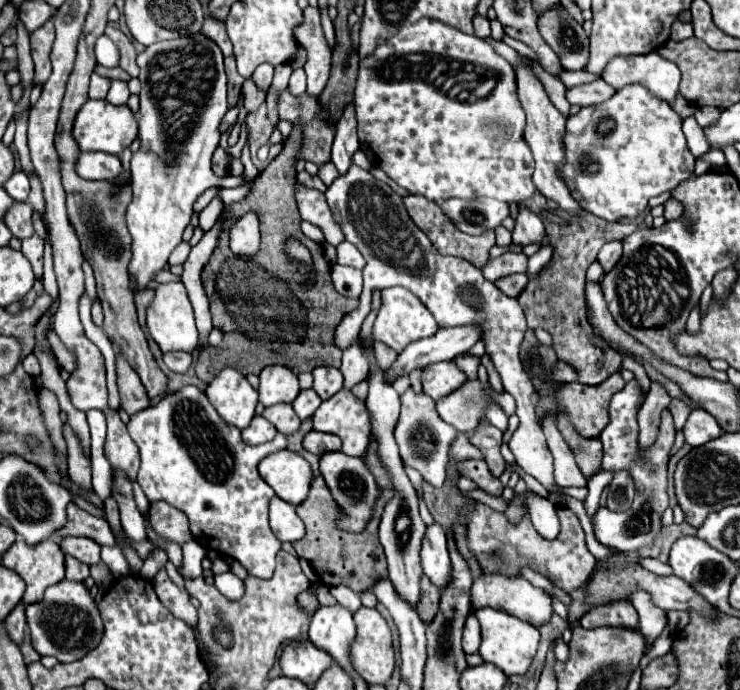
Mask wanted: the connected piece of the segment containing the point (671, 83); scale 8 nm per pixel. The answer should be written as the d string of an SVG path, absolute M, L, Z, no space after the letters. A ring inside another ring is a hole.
M650 52L642 56L614 58L604 68L602 80L606 80L616 90L628 84L642 84L656 98L664 98L664 102L672 106L678 96L680 70L674 62L664 60L658 52Z

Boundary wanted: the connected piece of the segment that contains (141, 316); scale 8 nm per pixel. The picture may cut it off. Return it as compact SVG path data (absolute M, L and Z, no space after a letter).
M146 289L142 292L136 292L134 294L134 303L137 310L138 322L141 328L145 327L146 324L146 310L154 299L155 292L153 289Z

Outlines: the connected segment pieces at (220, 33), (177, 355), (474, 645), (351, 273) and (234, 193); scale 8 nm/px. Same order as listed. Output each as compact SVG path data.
M206 16L204 26L202 26L202 34L208 36L210 40L214 40L218 44L218 48L222 50L224 56L232 56L232 42L230 42L230 38L228 38L226 28L224 28L222 22L216 22L214 18Z
M172 352L172 354L164 354L164 362L172 372L180 372L184 374L190 366L192 366L192 354L188 352Z
M470 614L468 620L466 620L462 646L464 646L466 654L476 654L478 648L480 648L480 624L478 624L478 620L476 620L474 614Z
M334 264L332 266L332 282L342 296L358 298L362 292L362 270Z
M250 180L250 182L246 182L246 184L238 186L238 188L222 188L222 190L220 190L220 198L222 198L224 206L232 206L234 202L240 202L240 200L246 196L246 192L252 190L254 182L256 182L256 180Z

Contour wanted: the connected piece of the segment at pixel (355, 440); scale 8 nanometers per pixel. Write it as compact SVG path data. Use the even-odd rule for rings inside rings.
M340 390L324 400L312 414L312 430L330 432L342 438L344 454L364 456L370 438L370 418L364 402L350 390Z

